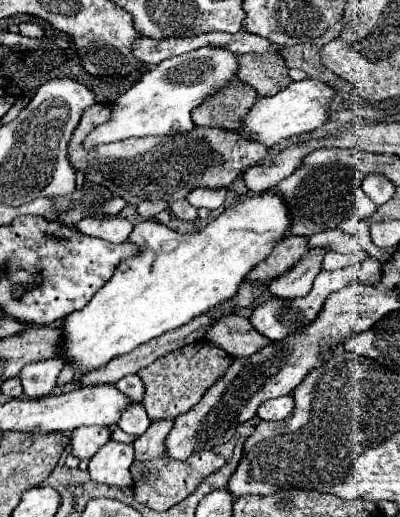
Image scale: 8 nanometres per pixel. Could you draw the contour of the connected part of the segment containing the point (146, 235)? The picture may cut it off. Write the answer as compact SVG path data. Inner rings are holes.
M269 192L237 196L237 202L231 208L227 208L209 226L195 234L181 234L159 224L155 218L143 218L139 224L135 224L129 236L129 240L135 246L139 246L141 254L131 260L123 260L119 270L115 270L113 278L91 298L91 302L81 310L71 312L63 320L63 342L59 358L65 360L65 364L73 366L75 372L87 374L103 368L107 362L121 354L129 354L131 350L149 342L151 338L157 338L167 330L183 326L203 312L209 312L217 304L235 296L239 284L245 280L249 270L269 256L277 240L287 236L289 224L291 220L287 216L287 204L281 196Z

